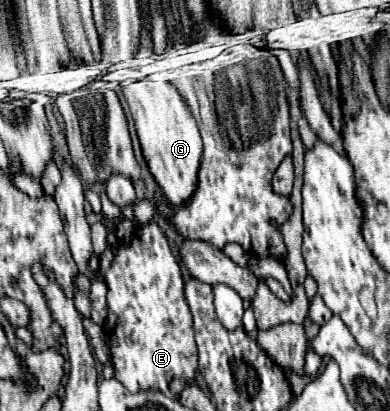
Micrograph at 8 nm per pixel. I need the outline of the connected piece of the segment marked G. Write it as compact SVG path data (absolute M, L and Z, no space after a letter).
M136 81L124 87L124 97L134 117L138 139L152 177L164 191L168 203L174 207L182 207L196 193L198 171L204 151L198 125L190 115L188 105L170 83Z

